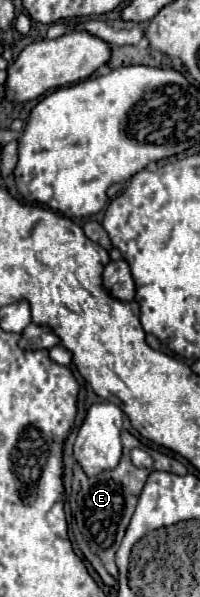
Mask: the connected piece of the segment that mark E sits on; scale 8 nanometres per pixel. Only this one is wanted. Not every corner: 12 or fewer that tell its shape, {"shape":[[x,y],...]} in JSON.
{"shape":[[122,430],[116,468],[76,464],[74,518],[90,550],[118,578],[114,556],[150,474],[130,462],[142,444]]}

